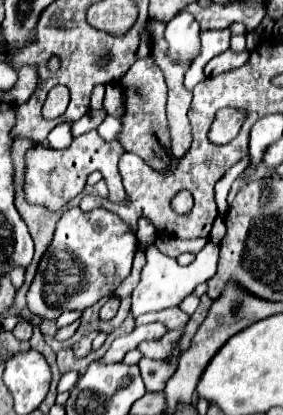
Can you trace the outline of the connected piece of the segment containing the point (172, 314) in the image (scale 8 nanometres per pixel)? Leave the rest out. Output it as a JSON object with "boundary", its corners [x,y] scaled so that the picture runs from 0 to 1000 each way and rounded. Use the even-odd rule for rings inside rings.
{"boundary":[[[629,740],[594,742],[565,752],[519,754],[477,769],[477,786],[565,773],[580,778],[594,795],[654,788],[671,771],[671,761],[643,752]]]}

